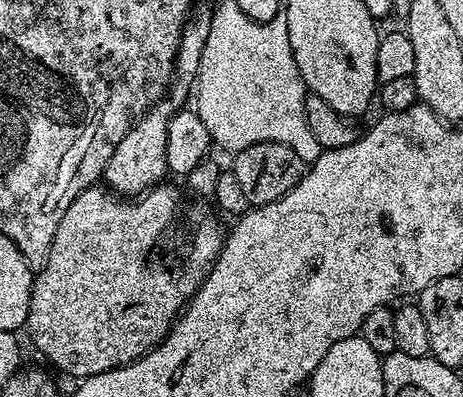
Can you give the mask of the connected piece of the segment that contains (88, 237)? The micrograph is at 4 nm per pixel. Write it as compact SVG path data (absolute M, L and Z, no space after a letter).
M95 185L86 191L82 191L80 197L76 197L76 201L72 201L72 205L68 205L64 217L60 217L60 225L56 225L56 237L52 237L52 245L46 262L37 268L34 276L34 284L30 290L30 308L25 326L25 330L30 331L30 339L34 342L35 349L51 363L49 366L55 372L58 370L63 371L66 375L75 375L75 380L81 381L96 373L104 373L117 367L127 367L129 363L134 363L161 343L163 337L170 332L171 325L185 308L189 299L198 292L198 286L205 281L210 267L216 262L218 254L222 251L223 228L218 228L214 223L200 224L194 231L194 240L191 241L190 248L186 251L186 260L183 263L176 264L175 267L166 267L165 261L154 252L158 247L158 242L162 239L162 234L173 225L174 218L178 215L178 191L174 187L166 186L151 187L149 191L139 194L137 197L126 198L119 197L105 186Z

